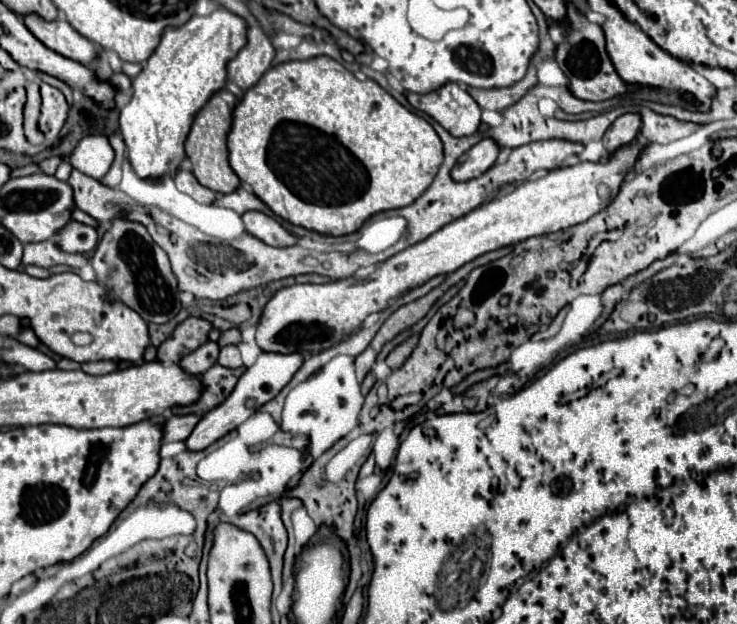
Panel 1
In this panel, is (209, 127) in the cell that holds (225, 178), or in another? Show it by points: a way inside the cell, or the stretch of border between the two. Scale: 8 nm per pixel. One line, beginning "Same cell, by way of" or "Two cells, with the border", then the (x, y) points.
Same cell, by way of (222, 153)

